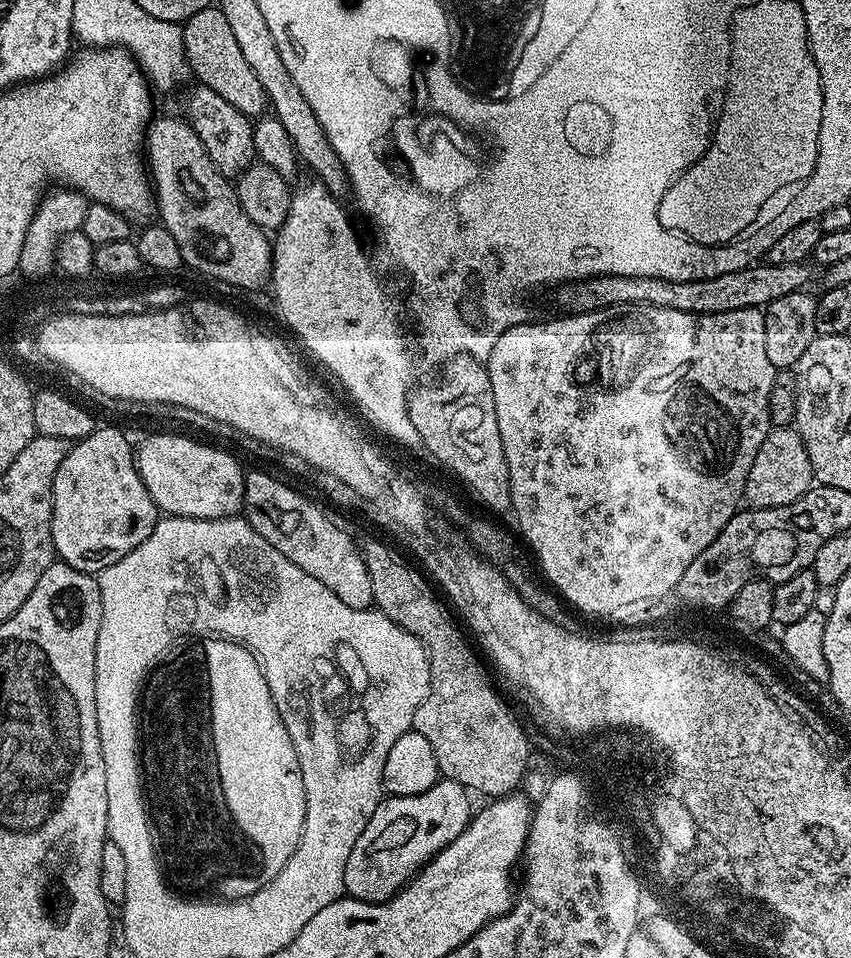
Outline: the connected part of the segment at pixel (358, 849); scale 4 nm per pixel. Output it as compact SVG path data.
M440 778L420 796L389 795L381 799L370 822L366 822L366 830L358 834L354 850L350 850L350 862L346 862L344 875L345 893L367 904L392 899L428 861L468 828L468 821L474 815L471 798L469 789Z

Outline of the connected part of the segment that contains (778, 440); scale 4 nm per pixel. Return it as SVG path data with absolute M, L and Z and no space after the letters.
M773 427L758 450L758 458L754 458L754 466L750 466L750 474L744 487L744 500L752 503L753 509L786 506L805 496L813 484L810 458L795 427Z

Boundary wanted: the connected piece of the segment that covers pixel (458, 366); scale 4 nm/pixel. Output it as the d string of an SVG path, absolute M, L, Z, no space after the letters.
M454 356L443 365L444 373L437 384L413 387L406 399L408 417L414 422L416 439L440 464L445 464L492 512L507 513L512 507L510 474L506 454L502 450L502 434L498 434L498 414L494 414L494 390L490 386L487 367L475 356Z

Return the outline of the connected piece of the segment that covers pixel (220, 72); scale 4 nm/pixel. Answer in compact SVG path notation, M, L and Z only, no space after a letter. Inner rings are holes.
M209 6L198 10L189 20L183 21L184 45L186 46L186 58L193 77L197 76L199 83L230 102L240 113L249 118L259 118L265 115L269 107L266 90L262 90L262 82L254 75L254 70L246 63L246 57L242 54L238 42L234 39L234 33L230 31L230 25L226 17L221 14L219 8Z

